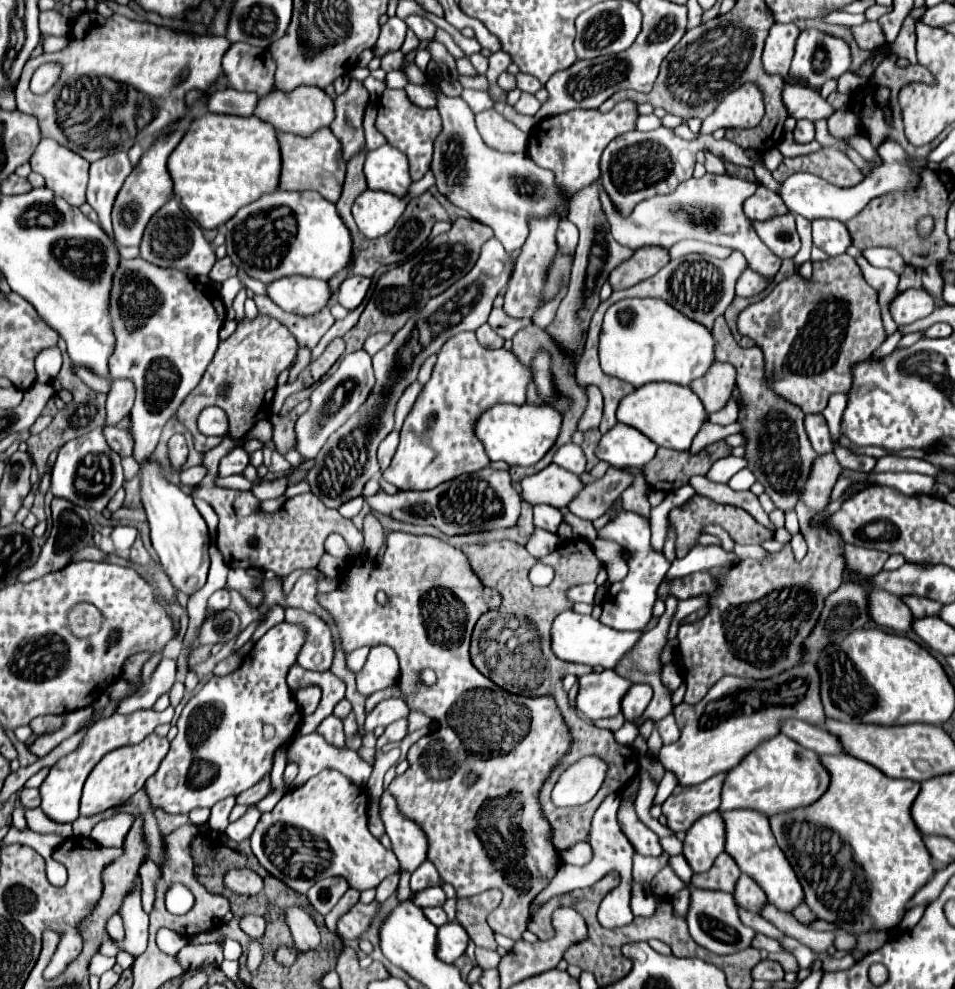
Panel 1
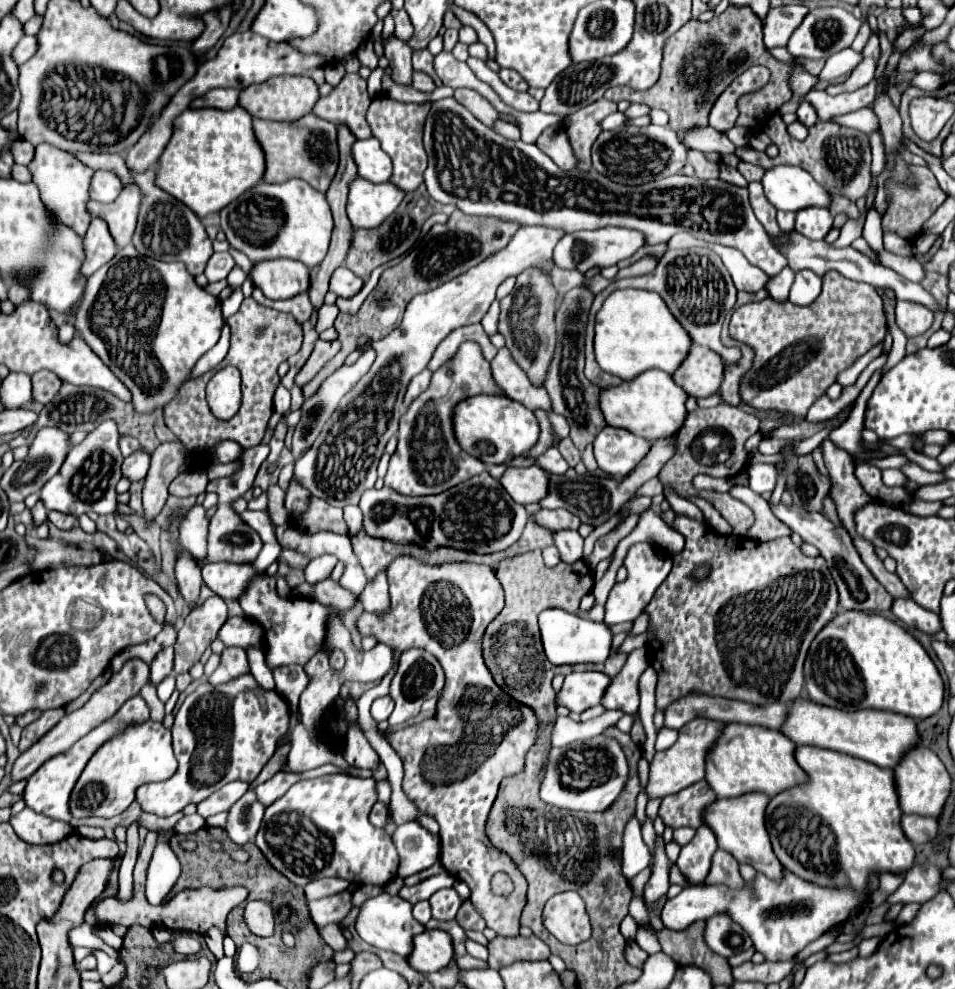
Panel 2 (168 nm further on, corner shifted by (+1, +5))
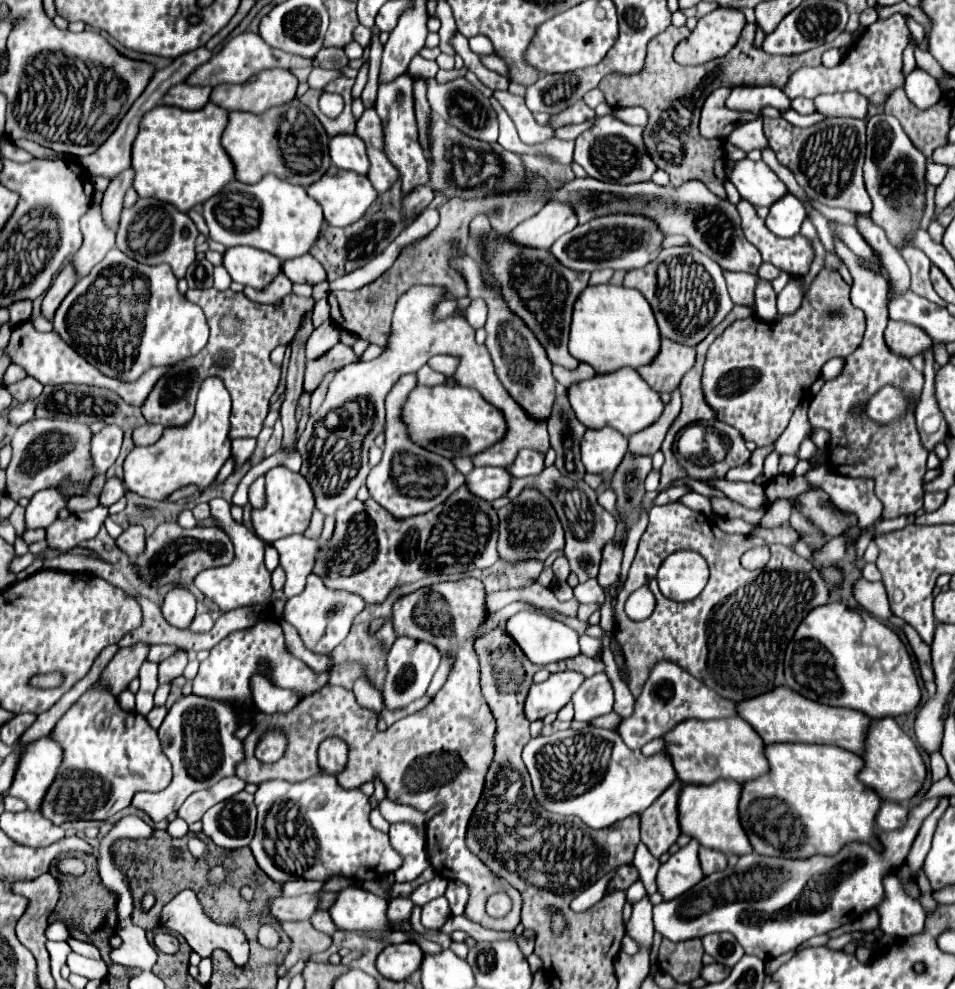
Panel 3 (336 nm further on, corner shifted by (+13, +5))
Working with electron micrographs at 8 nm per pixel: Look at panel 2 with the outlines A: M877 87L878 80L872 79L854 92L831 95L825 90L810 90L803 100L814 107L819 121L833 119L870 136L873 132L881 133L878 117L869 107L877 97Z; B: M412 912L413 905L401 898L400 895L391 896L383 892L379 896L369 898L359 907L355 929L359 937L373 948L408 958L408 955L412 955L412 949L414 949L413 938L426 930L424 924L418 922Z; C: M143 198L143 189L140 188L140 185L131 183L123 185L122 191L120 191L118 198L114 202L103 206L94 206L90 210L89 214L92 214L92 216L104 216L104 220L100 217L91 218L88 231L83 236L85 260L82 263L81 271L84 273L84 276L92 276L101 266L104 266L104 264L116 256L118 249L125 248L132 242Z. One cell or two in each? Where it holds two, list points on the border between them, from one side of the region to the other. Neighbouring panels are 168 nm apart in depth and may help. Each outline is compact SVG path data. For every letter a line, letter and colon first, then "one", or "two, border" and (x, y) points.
A: two, border (868, 107), (864, 106), (857, 110), (843, 113), (833, 119)
B: one
C: two, border (104, 220), (111, 234), (118, 248)

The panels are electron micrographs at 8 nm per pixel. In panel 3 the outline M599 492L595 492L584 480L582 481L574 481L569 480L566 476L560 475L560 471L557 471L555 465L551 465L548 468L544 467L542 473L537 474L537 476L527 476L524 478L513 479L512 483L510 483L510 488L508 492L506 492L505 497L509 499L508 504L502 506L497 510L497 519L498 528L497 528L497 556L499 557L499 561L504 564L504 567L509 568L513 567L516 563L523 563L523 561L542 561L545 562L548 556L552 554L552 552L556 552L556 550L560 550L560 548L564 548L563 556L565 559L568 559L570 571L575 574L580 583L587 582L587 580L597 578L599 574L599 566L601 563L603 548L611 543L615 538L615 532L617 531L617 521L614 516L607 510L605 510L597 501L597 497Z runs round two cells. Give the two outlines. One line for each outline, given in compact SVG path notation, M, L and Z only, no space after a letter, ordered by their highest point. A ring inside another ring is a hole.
M555 465L544 467L537 476L527 476L513 479L505 497L508 499L518 497L524 487L535 487L548 497L556 515L563 526L565 533L565 547L563 556L568 559L570 571L575 574L580 583L597 578L601 563L603 548L611 543L617 531L617 521L614 516L605 510L597 501L599 492L595 492L584 480L569 480L560 475Z
M524 487L518 497L509 499L508 504L497 510L497 519L497 556L506 568L523 561L543 563L552 552L565 547L565 533L555 508L535 487Z

